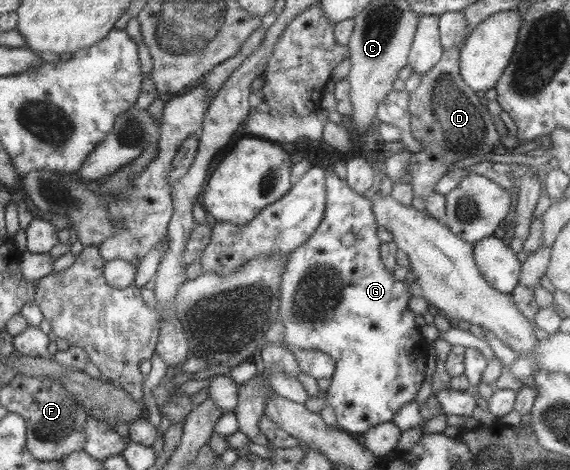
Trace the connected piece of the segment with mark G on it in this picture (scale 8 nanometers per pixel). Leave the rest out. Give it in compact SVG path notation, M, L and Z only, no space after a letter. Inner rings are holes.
M324 167L324 188L326 204L324 204L324 215L318 225L318 228L312 233L312 236L298 248L294 249L292 253L289 253L290 258L286 260L286 266L280 274L280 304L278 304L278 319L284 327L282 332L282 342L288 351L292 352L292 349L314 349L326 353L335 361L334 374L330 377L331 382L327 387L327 391L324 394L325 404L330 405L334 409L334 415L336 418L336 425L339 429L348 433L360 433L363 434L370 426L374 426L380 422L392 421L396 410L399 410L404 404L414 400L416 392L420 389L420 384L423 381L425 372L426 361L428 357L428 342L424 341L420 334L420 319L417 315L414 315L408 308L408 299L417 292L412 292L409 281L405 278L403 280L396 280L392 275L392 271L388 271L382 263L379 255L379 246L381 245L380 239L376 236L377 227L374 214L372 214L372 204L370 200L365 197L361 197L355 191L352 191L348 187L345 179L338 179L336 173L332 171L332 167ZM344 235L352 235L354 241L350 243L342 243L342 237Z

